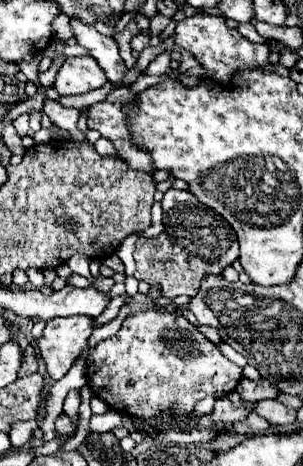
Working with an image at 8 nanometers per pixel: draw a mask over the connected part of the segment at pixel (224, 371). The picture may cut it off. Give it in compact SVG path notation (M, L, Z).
M146 310L124 320L118 334L100 340L86 358L86 378L94 396L104 400L112 410L146 420L158 428L180 426L186 422L194 404L206 396L224 398L236 390L242 380L242 368L232 364L188 318L170 312Z

